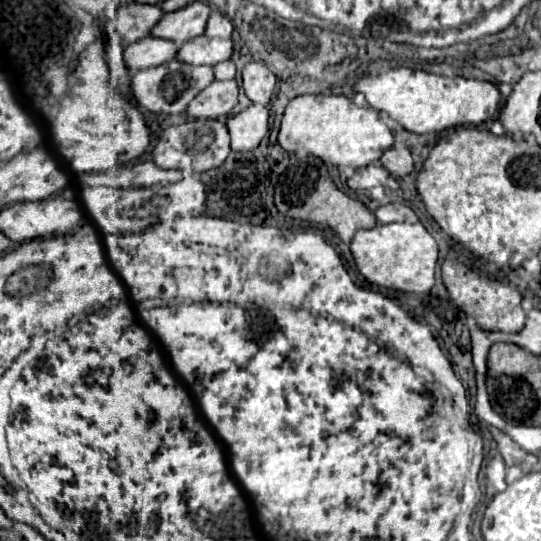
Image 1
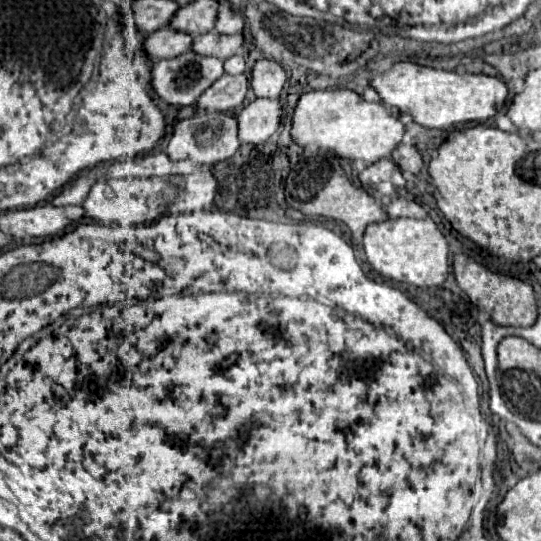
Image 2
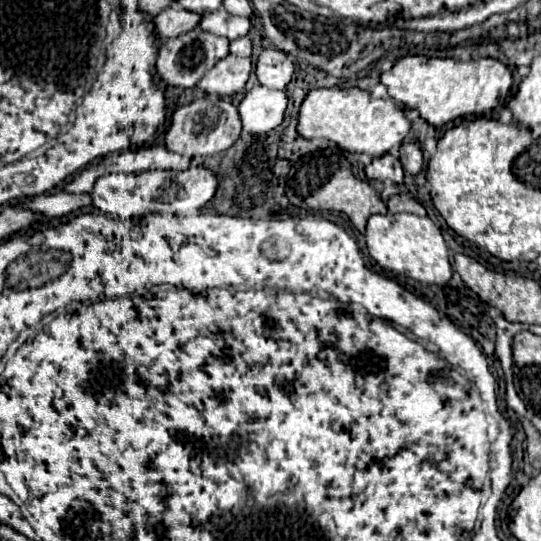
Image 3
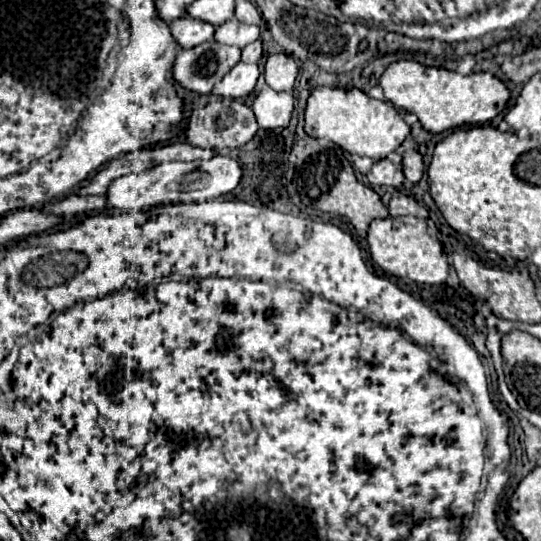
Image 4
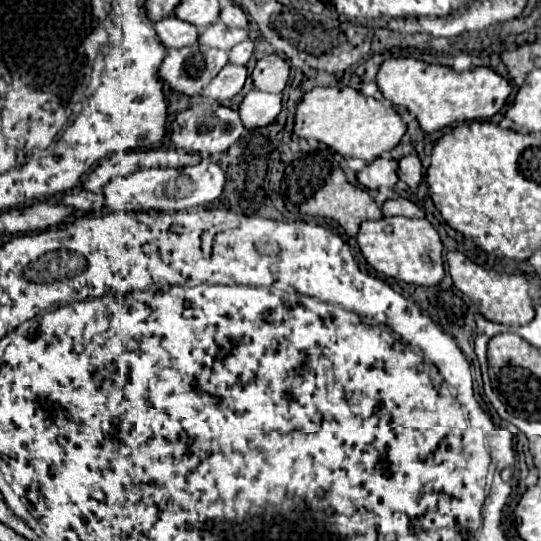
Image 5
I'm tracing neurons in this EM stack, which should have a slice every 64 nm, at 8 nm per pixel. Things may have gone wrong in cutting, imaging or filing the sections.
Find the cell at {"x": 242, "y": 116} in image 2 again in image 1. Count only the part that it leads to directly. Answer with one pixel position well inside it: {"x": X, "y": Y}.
{"x": 248, "y": 130}

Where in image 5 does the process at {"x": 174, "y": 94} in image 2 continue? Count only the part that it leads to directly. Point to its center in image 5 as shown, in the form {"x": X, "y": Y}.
{"x": 189, "y": 69}

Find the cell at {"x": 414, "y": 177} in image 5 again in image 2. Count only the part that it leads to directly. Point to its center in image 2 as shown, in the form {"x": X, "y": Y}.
{"x": 406, "y": 156}

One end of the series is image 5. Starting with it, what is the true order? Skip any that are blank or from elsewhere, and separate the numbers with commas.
5, 4, 3, 2, 1

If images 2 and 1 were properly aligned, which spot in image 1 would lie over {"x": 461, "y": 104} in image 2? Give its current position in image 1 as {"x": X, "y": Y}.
{"x": 455, "y": 107}

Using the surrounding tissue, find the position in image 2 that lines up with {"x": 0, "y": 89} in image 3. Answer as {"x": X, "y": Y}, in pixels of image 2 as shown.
{"x": 0, "y": 90}

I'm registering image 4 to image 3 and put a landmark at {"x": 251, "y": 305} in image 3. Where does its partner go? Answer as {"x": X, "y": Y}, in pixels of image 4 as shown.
{"x": 255, "y": 300}

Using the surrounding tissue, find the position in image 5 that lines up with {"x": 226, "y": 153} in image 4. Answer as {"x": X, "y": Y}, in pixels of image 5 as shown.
{"x": 206, "y": 161}

